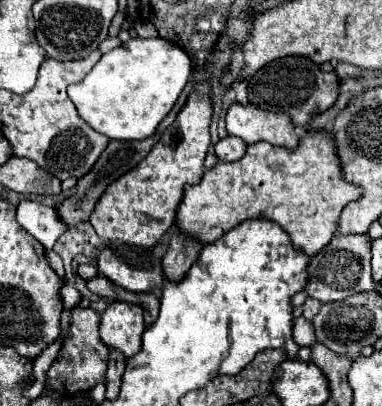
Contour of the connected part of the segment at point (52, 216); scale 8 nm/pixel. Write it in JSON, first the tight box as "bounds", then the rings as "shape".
{"bounds":[17,200,67,250],"shape":[[[23,200],[17,206],[17,222],[35,238],[39,240],[45,250],[51,250],[57,238],[67,230],[63,226],[63,220],[59,220],[59,214],[53,206],[45,206],[41,202]]]}

